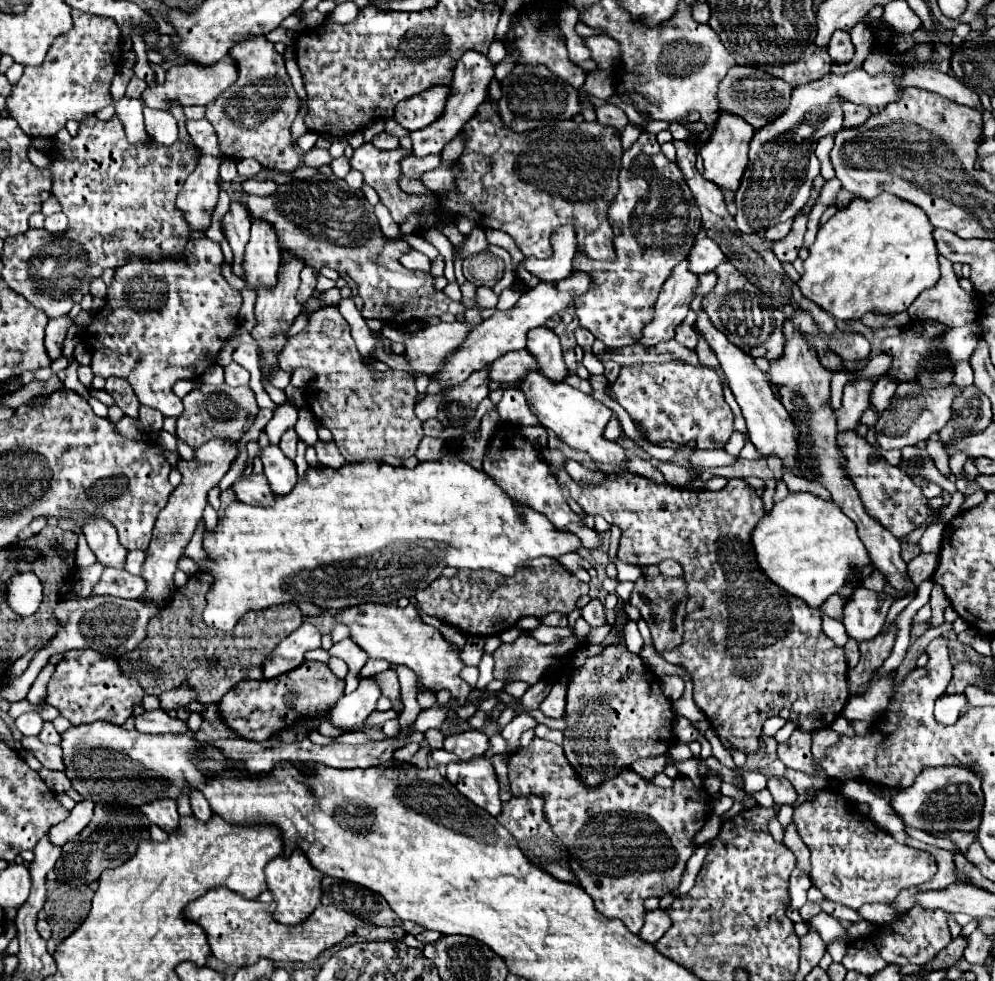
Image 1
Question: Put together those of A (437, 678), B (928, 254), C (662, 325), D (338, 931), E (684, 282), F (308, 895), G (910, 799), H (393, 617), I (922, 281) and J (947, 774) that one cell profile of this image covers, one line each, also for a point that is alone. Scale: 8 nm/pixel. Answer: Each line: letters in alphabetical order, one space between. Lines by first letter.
A H
B I
C E
D
F
G J

